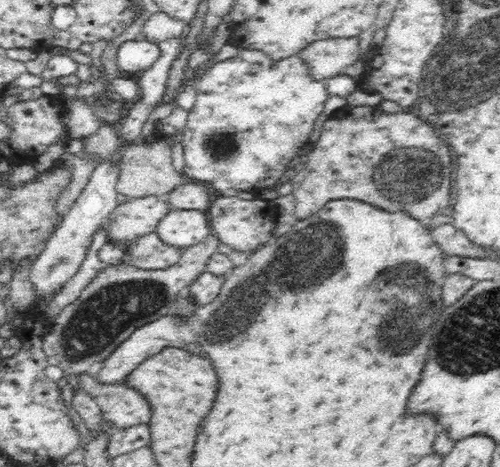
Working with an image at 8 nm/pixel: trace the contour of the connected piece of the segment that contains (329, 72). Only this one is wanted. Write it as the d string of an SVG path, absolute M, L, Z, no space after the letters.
M358 36L323 38L308 44L298 57L306 62L311 78L323 81L342 74L346 66L363 60Z

